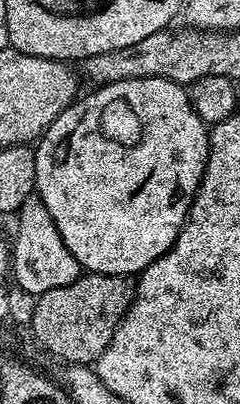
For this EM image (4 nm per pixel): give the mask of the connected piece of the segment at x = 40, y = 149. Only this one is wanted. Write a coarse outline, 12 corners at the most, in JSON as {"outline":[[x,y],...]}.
{"outline":[[120,80],[37,139],[83,271],[173,248],[210,156],[185,85]]}

